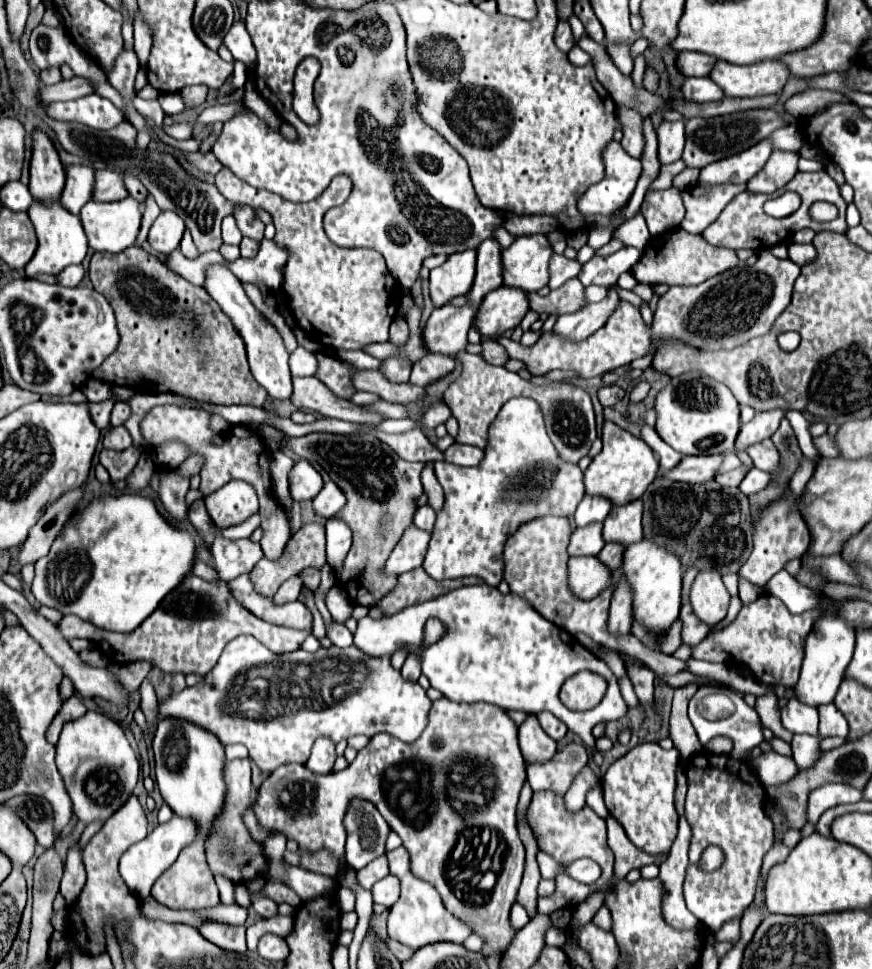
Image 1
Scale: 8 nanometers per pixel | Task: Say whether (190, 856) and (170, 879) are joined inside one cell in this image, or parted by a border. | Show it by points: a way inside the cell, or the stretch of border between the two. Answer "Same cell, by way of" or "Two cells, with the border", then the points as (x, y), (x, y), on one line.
Same cell, by way of (180, 870)

